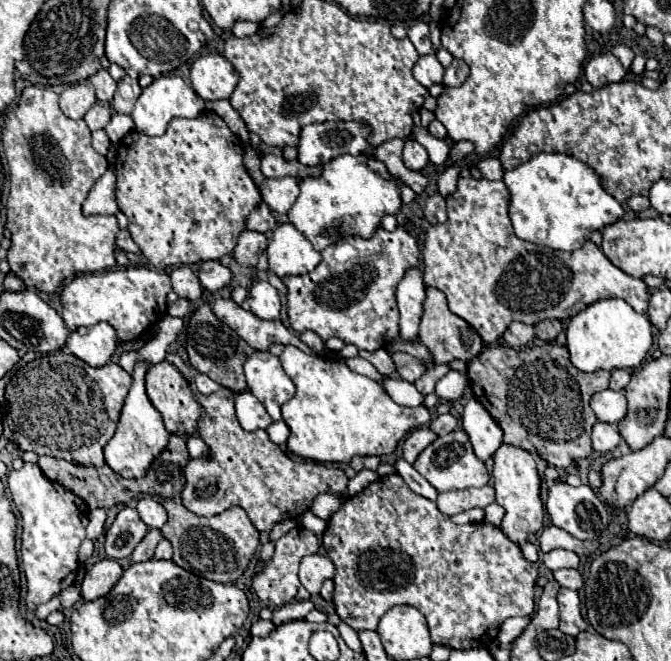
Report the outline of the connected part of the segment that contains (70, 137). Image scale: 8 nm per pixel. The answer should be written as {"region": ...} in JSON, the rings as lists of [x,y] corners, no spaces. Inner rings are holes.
{"region":[[[28,85],[24,87],[22,91],[22,97],[18,101],[16,107],[10,107],[4,115],[4,125],[2,125],[2,147],[4,147],[4,153],[6,153],[6,161],[8,161],[8,169],[10,169],[10,197],[8,197],[8,203],[6,203],[6,227],[10,229],[12,233],[12,247],[8,249],[8,265],[10,269],[24,281],[24,285],[28,289],[38,289],[38,291],[44,291],[44,293],[54,293],[58,289],[58,285],[64,283],[64,279],[68,277],[74,277],[76,273],[94,273],[94,271],[106,271],[106,269],[114,269],[116,267],[116,233],[118,233],[118,221],[114,215],[98,215],[98,217],[84,217],[82,215],[82,203],[88,195],[88,191],[92,189],[92,185],[96,183],[96,179],[100,175],[106,173],[108,169],[108,161],[106,157],[102,157],[100,153],[94,151],[94,147],[90,145],[90,129],[86,127],[84,121],[74,121],[74,119],[68,119],[60,107],[58,107],[58,95],[46,87],[38,87],[38,85]],[[46,135],[46,145],[42,145],[42,137]]]}

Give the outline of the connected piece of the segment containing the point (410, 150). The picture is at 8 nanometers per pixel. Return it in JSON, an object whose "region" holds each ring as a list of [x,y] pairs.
{"region":[[[406,139],[406,145],[404,145],[404,153],[402,153],[402,159],[404,159],[404,165],[412,171],[420,171],[426,163],[428,163],[428,153],[426,149],[414,141],[414,139]]]}

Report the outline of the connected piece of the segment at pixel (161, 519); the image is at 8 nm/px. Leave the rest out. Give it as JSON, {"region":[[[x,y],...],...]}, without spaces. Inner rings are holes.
{"region":[[[142,497],[142,499],[138,501],[136,509],[138,509],[142,521],[144,521],[148,527],[152,527],[152,529],[160,529],[160,527],[166,523],[166,517],[168,517],[168,515],[166,515],[162,503],[160,503],[158,499],[154,499],[154,497]]]}

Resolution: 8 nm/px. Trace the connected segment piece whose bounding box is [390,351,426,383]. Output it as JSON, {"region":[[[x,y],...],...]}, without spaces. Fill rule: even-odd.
{"region":[[[394,351],[394,353],[390,353],[390,357],[392,357],[392,361],[396,363],[398,375],[400,375],[404,381],[408,381],[408,383],[414,383],[416,379],[420,379],[422,373],[426,371],[426,367],[424,367],[422,363],[418,363],[418,359],[412,357],[412,355],[408,355],[408,353]],[[420,369],[424,369],[424,371],[420,371]]]}

